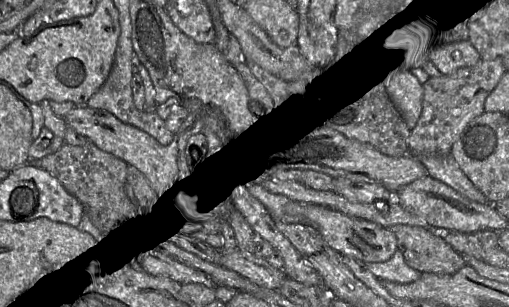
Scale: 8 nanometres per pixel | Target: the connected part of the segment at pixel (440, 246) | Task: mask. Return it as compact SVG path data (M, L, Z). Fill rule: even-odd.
M394 225L389 228L397 237L397 247L403 253L406 263L422 273L454 274L466 264L462 254L448 244L443 234L430 227Z

